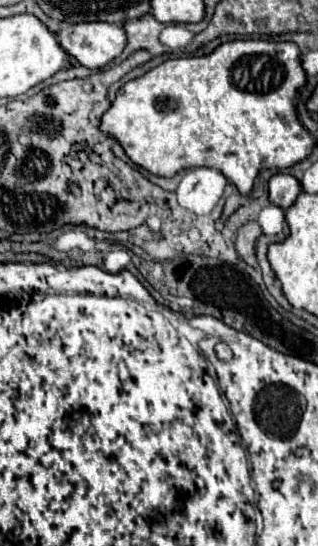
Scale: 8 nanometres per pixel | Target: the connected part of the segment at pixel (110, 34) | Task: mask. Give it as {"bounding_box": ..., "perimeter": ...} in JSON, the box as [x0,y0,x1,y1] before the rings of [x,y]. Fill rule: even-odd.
{"bounding_box":[58,22,126,70],"perimeter":[[[82,22],[58,32],[58,42],[76,62],[98,70],[124,50],[126,34],[118,24]]]}

